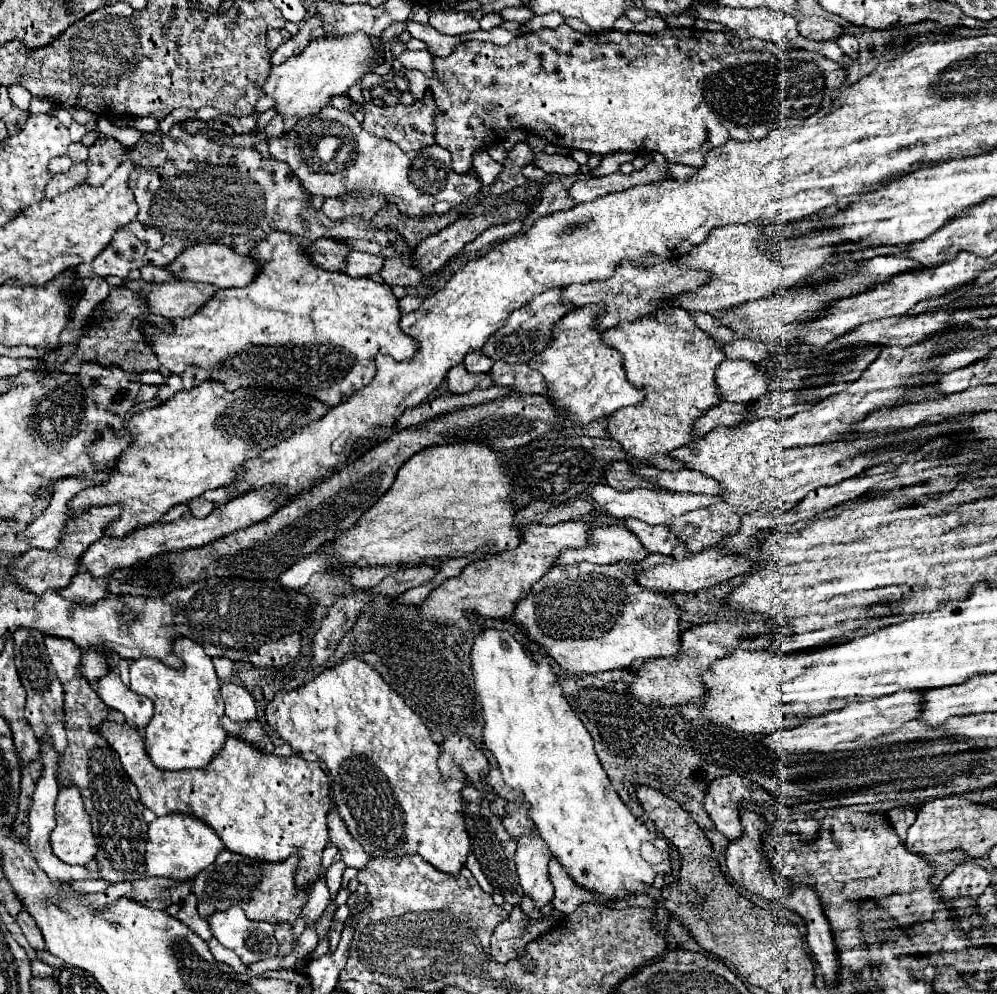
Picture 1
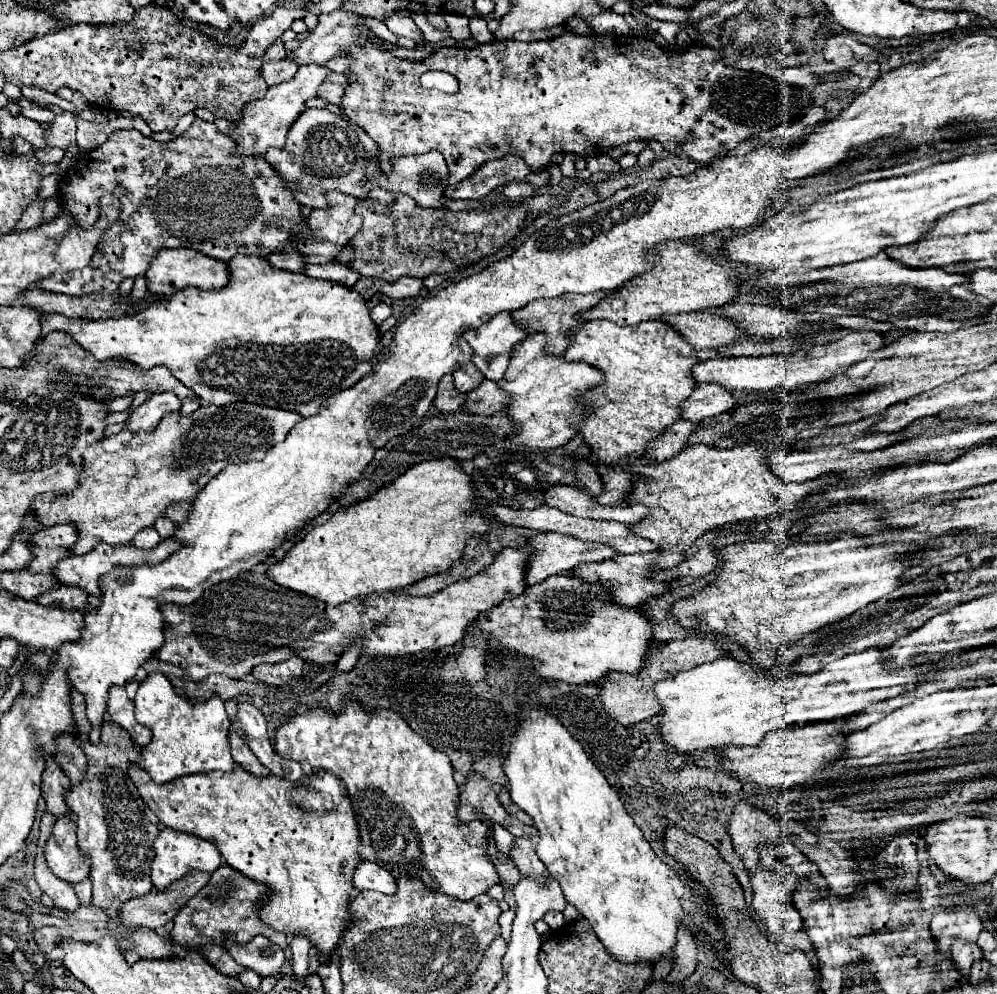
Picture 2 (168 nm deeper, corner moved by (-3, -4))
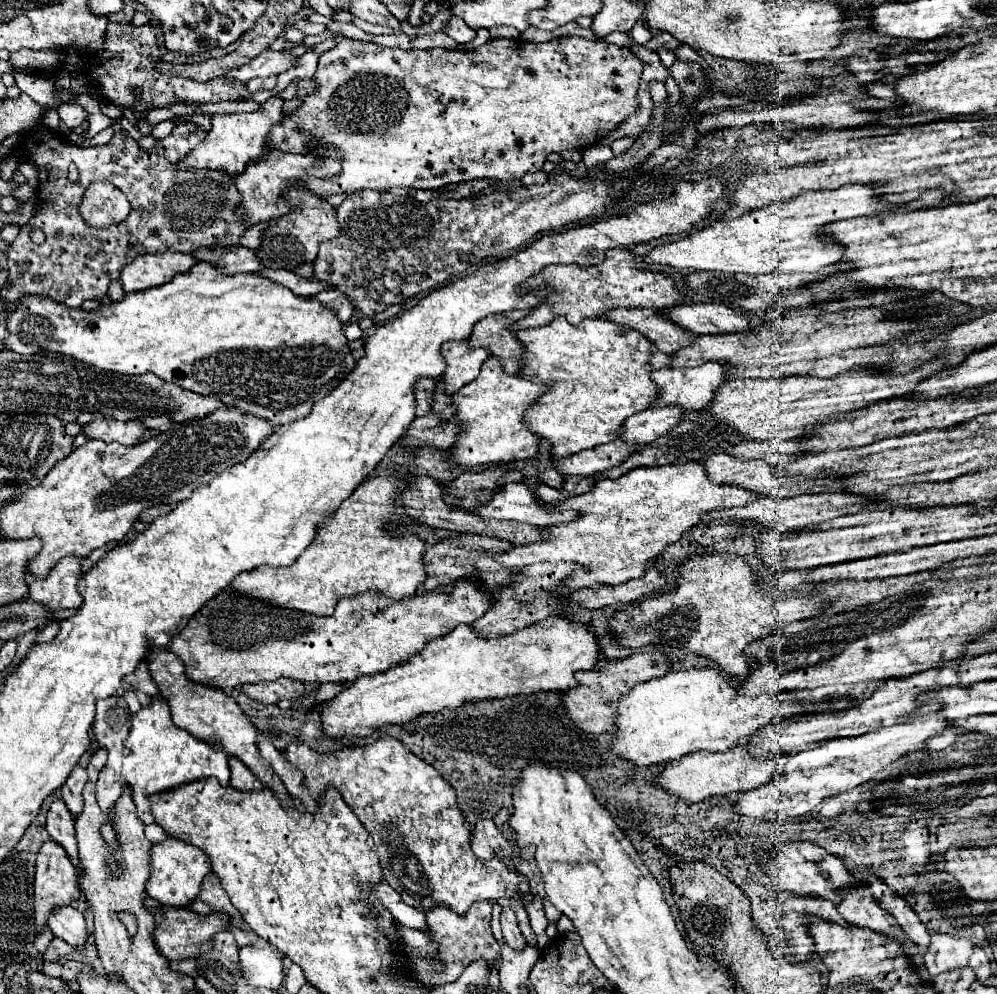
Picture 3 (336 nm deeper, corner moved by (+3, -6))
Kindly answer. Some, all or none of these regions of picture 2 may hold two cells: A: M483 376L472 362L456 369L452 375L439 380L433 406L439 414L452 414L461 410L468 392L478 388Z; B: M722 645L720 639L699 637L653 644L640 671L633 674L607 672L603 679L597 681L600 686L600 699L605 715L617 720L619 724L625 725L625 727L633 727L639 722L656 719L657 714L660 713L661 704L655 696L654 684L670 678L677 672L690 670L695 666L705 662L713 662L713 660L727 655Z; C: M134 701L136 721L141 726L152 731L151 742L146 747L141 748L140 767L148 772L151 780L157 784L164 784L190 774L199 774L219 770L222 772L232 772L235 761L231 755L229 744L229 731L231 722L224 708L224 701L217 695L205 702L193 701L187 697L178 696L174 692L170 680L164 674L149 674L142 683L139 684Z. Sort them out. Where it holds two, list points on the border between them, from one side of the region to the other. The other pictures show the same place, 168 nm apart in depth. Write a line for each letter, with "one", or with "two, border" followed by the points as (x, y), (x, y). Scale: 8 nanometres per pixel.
A: two, border (451, 375), (453, 387), (465, 395)
B: one
C: one

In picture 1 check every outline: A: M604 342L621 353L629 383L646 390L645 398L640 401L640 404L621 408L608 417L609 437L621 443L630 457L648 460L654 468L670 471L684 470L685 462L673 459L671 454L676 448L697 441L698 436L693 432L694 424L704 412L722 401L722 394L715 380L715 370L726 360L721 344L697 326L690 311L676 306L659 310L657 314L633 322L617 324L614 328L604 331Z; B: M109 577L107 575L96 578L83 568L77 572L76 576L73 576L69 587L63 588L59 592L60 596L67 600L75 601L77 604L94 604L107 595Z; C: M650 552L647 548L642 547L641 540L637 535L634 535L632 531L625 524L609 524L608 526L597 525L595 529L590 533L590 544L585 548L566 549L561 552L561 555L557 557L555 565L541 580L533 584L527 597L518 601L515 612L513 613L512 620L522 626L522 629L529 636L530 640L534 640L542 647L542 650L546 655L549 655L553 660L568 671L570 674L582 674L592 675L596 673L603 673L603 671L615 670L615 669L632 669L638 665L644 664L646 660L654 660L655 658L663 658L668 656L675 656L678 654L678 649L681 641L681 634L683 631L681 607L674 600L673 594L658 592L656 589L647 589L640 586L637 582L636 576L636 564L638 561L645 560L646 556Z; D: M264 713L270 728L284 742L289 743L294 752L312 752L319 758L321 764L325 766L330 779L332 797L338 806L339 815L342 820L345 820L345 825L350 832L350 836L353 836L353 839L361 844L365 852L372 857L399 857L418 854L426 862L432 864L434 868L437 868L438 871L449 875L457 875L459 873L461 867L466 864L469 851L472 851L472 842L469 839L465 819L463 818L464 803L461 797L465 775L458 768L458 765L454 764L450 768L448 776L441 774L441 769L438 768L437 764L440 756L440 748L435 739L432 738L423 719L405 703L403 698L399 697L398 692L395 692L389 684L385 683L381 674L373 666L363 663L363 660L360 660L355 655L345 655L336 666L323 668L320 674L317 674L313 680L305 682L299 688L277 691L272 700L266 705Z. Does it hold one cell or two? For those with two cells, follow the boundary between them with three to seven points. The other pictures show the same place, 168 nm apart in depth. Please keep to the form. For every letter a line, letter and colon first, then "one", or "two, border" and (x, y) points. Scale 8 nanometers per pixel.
A: one
B: one
C: two, border (637, 561), (621, 559), (614, 563), (600, 564), (583, 560), (555, 565)
D: one

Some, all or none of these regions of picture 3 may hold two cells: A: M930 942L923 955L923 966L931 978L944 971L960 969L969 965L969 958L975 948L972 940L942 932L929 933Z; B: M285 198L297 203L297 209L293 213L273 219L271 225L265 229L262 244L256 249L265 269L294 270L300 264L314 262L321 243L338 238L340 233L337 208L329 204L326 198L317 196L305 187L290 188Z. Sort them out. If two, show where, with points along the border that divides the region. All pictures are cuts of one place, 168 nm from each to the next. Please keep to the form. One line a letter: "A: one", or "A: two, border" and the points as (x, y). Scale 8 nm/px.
A: one
B: one

